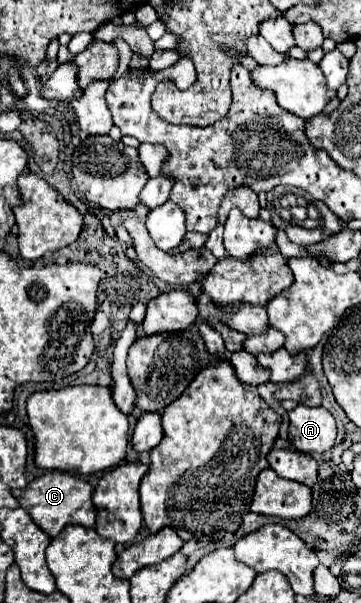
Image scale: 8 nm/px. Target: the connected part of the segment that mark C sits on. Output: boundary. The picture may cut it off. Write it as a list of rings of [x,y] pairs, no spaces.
[[[46,471],[44,475],[28,483],[24,491],[20,491],[18,501],[20,501],[20,507],[24,507],[32,515],[38,527],[42,527],[50,537],[56,537],[70,523],[78,523],[82,527],[94,527],[96,509],[92,503],[92,491],[94,487],[76,475],[60,473],[60,471]]]

